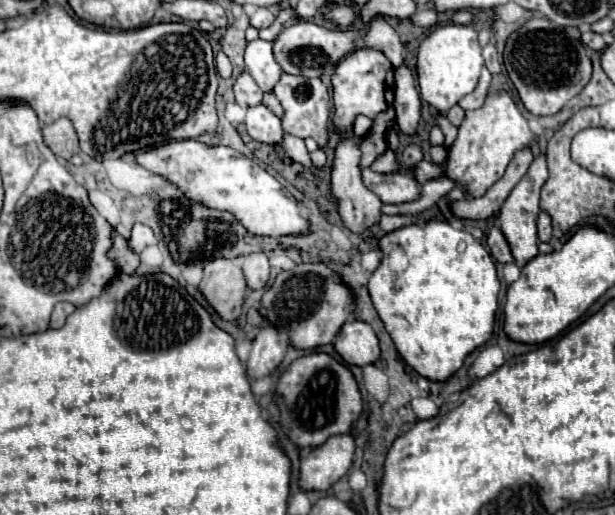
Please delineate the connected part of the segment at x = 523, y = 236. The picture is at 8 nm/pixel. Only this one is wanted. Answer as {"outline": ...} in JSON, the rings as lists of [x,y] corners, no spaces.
{"outline":[[[538,155],[528,173],[518,181],[518,185],[510,191],[508,199],[504,201],[504,205],[500,207],[500,213],[498,213],[498,223],[500,223],[500,229],[510,245],[510,251],[512,251],[512,257],[516,261],[518,267],[524,267],[532,257],[538,255],[538,235],[536,235],[536,217],[540,213],[540,207],[538,207],[538,201],[540,201],[540,189],[542,185],[546,183],[548,179],[548,169],[546,169],[546,155]]]}

